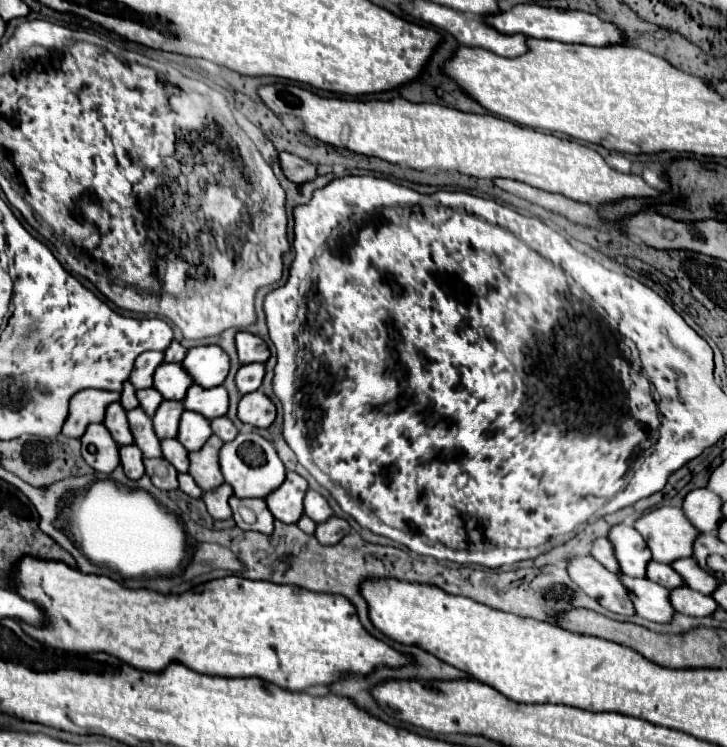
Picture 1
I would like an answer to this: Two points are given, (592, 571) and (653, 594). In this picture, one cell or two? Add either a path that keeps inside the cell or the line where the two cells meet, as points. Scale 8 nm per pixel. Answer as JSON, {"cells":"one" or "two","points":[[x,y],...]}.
{"cells":"two","points":[[616,573],[618,580],[629,592],[630,600],[635,608],[635,614]]}

